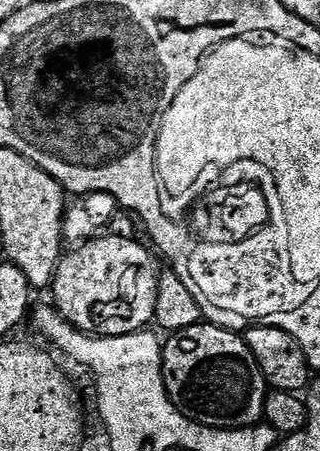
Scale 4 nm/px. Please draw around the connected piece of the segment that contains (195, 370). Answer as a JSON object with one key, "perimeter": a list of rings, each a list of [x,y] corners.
{"perimeter":[[[199,323],[172,332],[171,339],[162,347],[162,374],[170,402],[188,419],[213,429],[247,429],[263,420],[268,386],[252,351],[246,346],[245,336],[218,325]]]}

